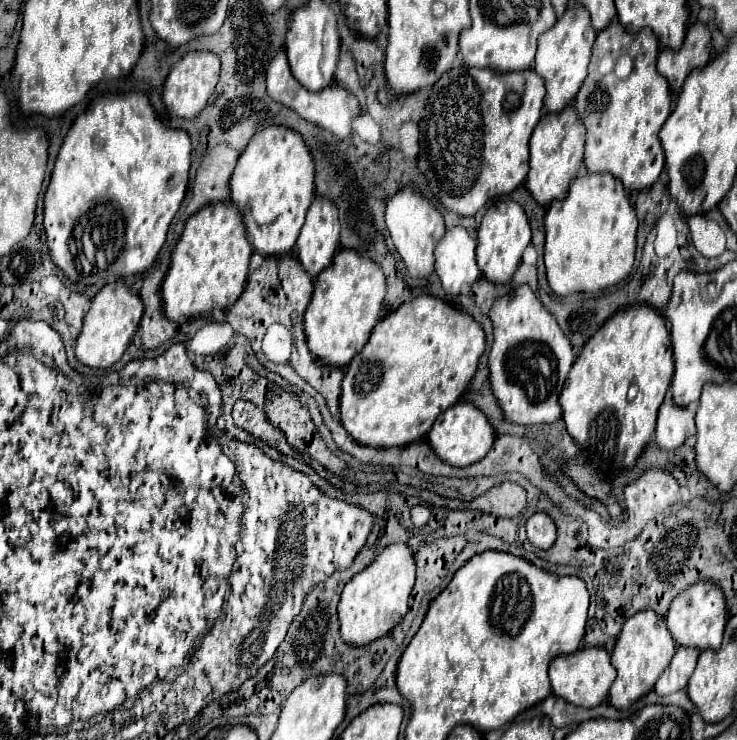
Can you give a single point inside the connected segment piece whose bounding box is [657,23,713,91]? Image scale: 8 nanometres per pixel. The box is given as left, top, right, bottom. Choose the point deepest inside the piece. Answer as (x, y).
(696, 50)

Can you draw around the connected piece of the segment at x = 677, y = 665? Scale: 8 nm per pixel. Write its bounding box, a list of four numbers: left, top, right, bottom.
[655,647,701,695]

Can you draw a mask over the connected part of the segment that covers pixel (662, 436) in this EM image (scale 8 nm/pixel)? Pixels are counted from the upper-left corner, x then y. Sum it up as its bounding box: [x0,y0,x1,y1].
[655,393,695,449]

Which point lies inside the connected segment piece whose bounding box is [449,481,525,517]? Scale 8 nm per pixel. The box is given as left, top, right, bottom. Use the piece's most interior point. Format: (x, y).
(508, 499)

